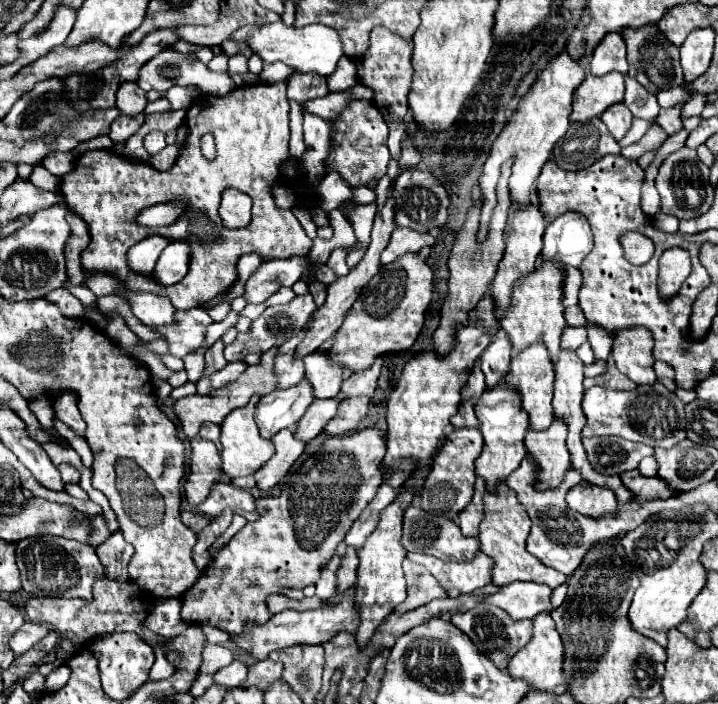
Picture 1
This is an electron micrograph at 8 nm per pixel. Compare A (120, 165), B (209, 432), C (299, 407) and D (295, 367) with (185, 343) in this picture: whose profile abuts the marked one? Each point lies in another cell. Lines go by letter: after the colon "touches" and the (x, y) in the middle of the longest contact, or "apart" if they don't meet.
A: touches (190, 308)
B: apart
C: apart
D: apart

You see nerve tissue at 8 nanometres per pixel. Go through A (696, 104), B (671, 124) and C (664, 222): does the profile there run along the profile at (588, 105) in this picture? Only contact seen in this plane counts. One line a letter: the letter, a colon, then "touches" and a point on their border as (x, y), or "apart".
A: apart
B: apart
C: apart

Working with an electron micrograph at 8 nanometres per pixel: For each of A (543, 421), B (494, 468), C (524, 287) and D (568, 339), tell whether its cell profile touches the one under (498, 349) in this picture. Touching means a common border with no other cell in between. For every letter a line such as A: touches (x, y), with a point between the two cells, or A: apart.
A: touches (507, 367)
B: touches (495, 385)
C: touches (508, 339)
D: apart

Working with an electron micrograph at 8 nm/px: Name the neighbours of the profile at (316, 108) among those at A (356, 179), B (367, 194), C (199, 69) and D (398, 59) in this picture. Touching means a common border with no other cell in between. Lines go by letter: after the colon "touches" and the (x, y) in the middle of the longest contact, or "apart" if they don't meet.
A: touches (348, 104)
B: apart
C: apart
D: touches (368, 89)

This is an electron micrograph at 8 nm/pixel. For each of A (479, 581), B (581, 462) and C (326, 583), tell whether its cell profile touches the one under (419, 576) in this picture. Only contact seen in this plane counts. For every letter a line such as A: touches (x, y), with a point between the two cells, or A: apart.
A: touches (444, 589)
B: apart
C: apart

